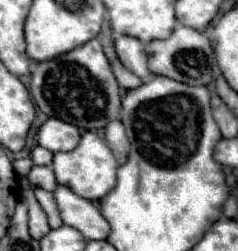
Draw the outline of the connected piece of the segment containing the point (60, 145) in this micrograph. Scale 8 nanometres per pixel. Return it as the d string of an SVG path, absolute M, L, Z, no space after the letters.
M55 117L47 119L39 133L37 133L37 143L53 153L57 151L71 151L77 147L81 135L75 129L75 125L67 125L65 121L59 121Z

